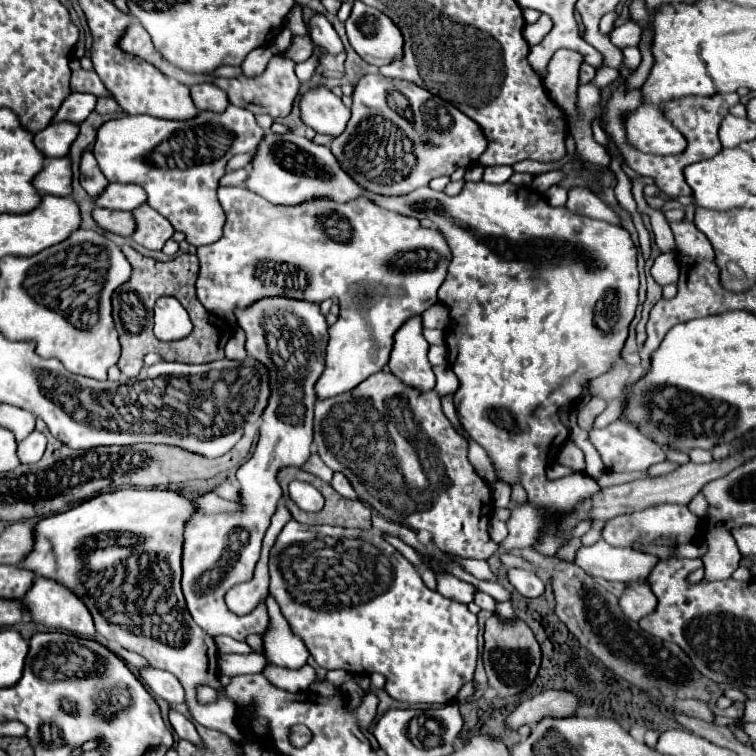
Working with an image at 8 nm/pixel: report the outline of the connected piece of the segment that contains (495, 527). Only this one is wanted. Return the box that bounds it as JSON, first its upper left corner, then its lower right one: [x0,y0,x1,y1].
[490,520,508,544]

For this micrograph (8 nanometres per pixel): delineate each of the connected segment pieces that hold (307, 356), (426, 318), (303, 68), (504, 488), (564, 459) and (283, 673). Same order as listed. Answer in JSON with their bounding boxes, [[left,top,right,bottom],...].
[[182,296,328,642],[422,304,450,330],[296,55,318,80],[492,484,510,508],[558,442,584,472],[264,664,316,692]]

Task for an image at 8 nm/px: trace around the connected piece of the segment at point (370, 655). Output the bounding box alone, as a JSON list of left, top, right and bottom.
[270,520,478,704]

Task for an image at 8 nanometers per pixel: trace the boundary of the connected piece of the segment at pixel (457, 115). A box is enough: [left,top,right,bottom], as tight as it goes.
[332,74,488,196]

